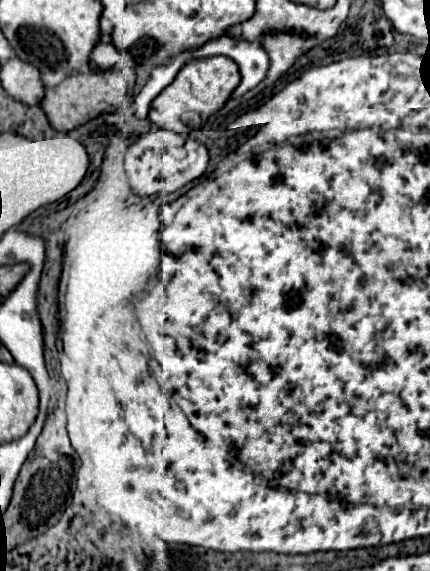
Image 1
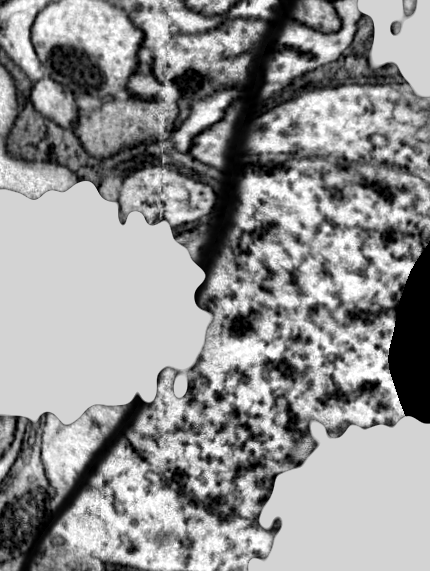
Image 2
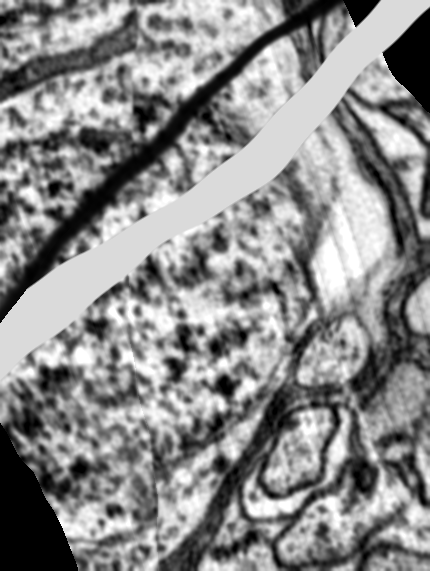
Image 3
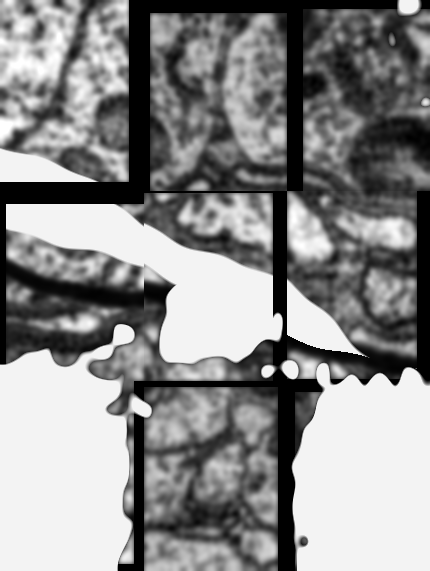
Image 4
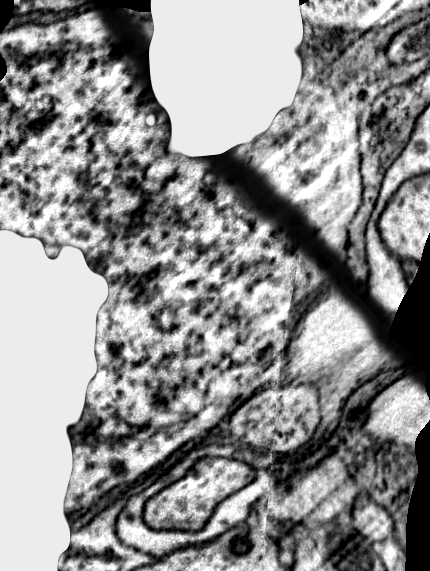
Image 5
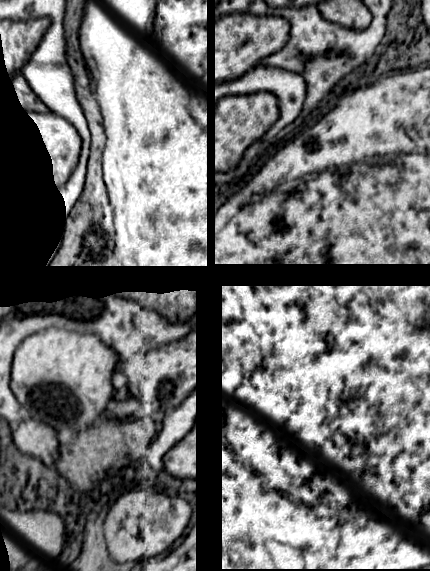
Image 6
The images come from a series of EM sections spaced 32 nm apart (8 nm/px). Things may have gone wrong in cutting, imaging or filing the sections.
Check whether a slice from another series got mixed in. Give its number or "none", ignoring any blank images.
4

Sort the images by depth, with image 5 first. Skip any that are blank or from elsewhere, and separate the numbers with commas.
5, 6, 3, 2, 1

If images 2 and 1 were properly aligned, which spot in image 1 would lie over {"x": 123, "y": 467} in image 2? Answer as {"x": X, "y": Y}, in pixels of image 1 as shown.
{"x": 184, "y": 448}

